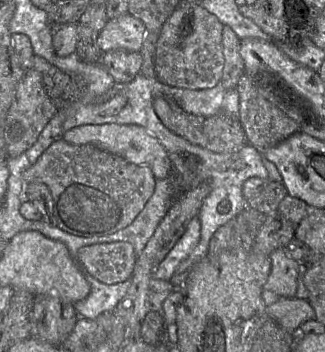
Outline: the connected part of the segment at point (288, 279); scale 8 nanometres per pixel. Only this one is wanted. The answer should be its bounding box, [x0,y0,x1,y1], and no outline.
[264,248,300,297]

